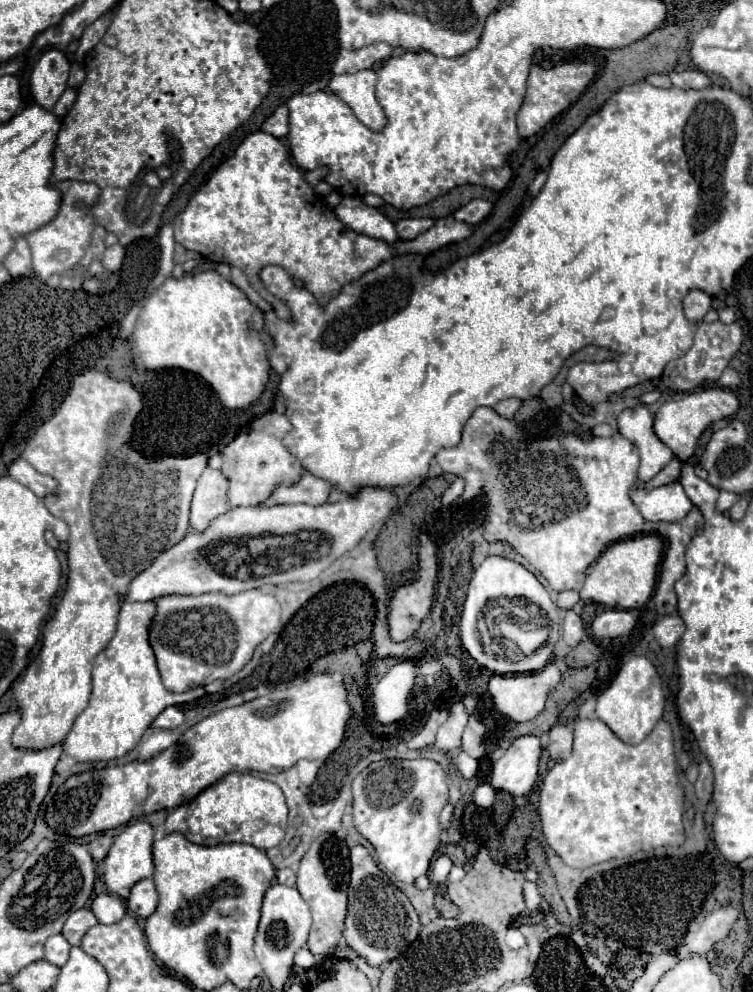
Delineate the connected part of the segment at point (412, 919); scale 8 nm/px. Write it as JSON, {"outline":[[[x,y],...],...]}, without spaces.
{"outline":[[[363,846],[351,848],[351,884],[345,920],[345,940],[369,966],[381,966],[399,958],[419,934],[419,916],[409,898],[397,890],[391,880],[377,868]]]}

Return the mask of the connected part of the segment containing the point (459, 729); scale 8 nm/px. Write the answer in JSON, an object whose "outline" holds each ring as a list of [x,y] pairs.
{"outline":[[[461,702],[455,704],[455,710],[453,714],[449,716],[449,720],[439,728],[437,732],[437,740],[435,740],[435,748],[443,750],[443,752],[451,752],[451,750],[457,750],[461,746],[461,734],[463,734],[463,728],[467,724],[467,712],[463,708]]]}

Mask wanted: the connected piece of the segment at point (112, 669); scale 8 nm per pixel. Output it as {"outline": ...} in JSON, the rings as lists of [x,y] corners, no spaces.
{"outline":[[[153,600],[143,602],[143,604],[123,604],[119,610],[119,616],[117,616],[115,636],[105,646],[105,650],[101,650],[95,656],[93,694],[89,700],[89,706],[75,720],[75,726],[71,728],[71,732],[67,734],[65,744],[63,744],[65,754],[75,758],[77,762],[107,762],[107,760],[125,756],[129,750],[133,750],[137,746],[137,742],[141,740],[145,730],[151,726],[155,716],[159,712],[163,712],[163,708],[185,704],[185,702],[191,702],[191,700],[201,698],[206,694],[204,687],[193,688],[183,694],[173,694],[173,692],[167,692],[167,688],[163,686],[159,672],[157,672],[155,654],[151,652],[151,646],[147,644],[147,620],[151,620],[151,604],[153,604]]]}

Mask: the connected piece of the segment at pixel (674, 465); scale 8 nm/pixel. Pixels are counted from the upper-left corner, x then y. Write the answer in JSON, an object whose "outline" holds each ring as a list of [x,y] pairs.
{"outline":[[[675,458],[671,460],[671,464],[667,464],[667,468],[663,468],[663,472],[659,472],[659,476],[655,478],[655,484],[667,484],[671,480],[677,480],[679,478],[679,472],[681,472],[681,460]]]}

